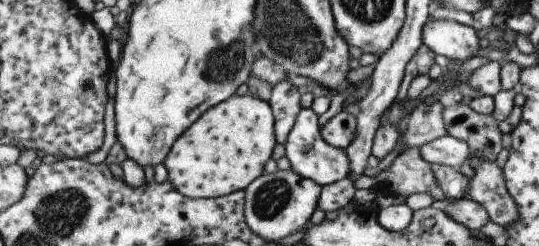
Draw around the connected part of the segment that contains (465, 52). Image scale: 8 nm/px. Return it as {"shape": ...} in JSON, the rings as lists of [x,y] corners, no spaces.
{"shape":[[[437,20],[423,30],[423,41],[436,53],[456,62],[467,61],[485,44],[483,33],[452,20]]]}

